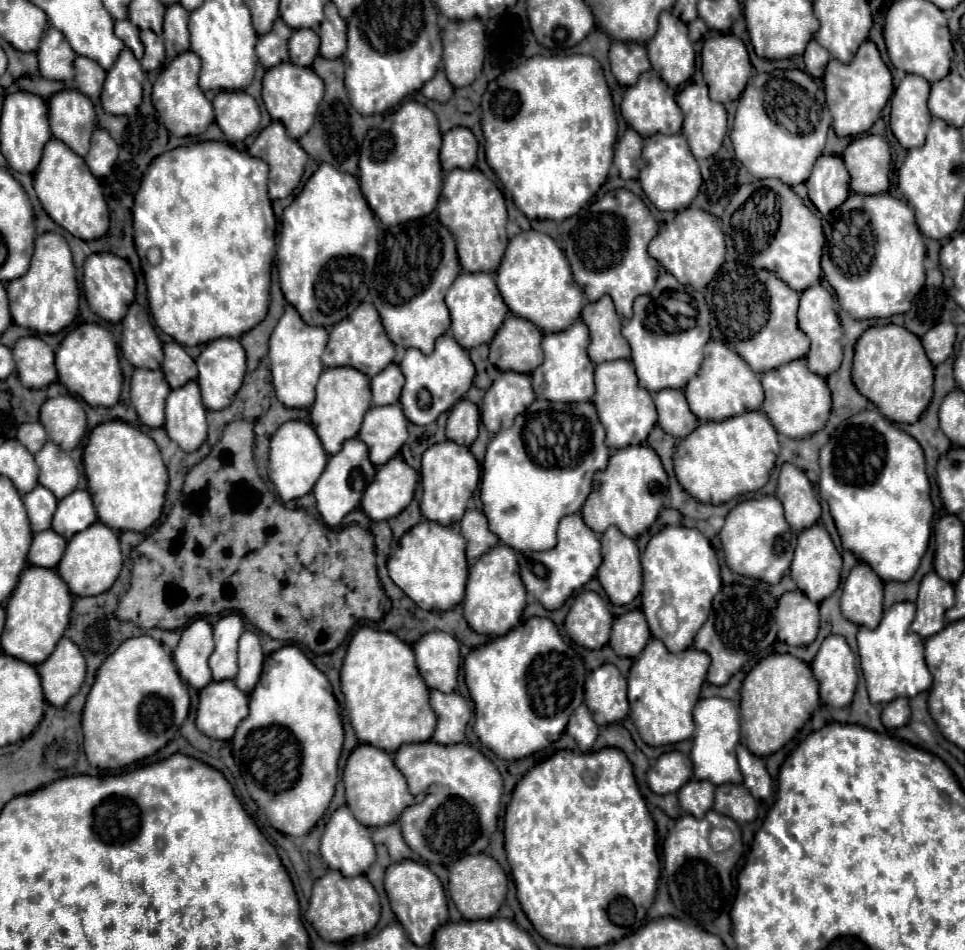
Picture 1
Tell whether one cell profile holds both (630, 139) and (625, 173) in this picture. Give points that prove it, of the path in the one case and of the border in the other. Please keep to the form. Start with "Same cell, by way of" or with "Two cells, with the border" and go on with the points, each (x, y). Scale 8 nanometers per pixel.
Same cell, by way of (622, 160)

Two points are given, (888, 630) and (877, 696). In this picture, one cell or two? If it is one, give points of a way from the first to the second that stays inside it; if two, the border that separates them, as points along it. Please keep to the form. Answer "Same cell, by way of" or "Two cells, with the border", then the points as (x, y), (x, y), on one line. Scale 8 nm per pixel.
Same cell, by way of (887, 677)

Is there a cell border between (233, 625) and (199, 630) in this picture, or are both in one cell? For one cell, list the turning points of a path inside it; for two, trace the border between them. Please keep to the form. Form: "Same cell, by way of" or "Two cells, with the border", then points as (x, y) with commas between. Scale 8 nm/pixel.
Two cells, with the border (212, 625), (215, 649), (213, 655), (209, 658), (208, 661), (212, 672), (212, 681)

